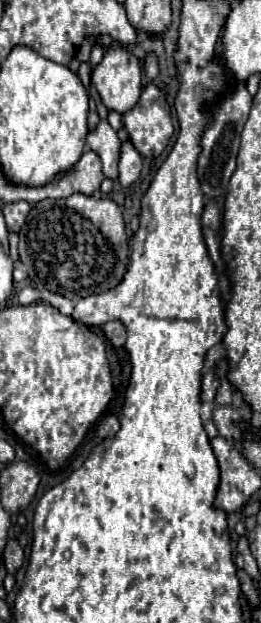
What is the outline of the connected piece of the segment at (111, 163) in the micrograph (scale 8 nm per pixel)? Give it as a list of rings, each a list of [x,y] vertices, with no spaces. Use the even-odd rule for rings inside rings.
[[[92,82],[88,90],[89,94],[96,101],[97,111],[101,120],[99,126],[87,134],[86,142],[89,144],[89,148],[101,158],[101,162],[103,162],[103,174],[105,174],[107,178],[113,178],[113,180],[115,180],[115,178],[117,178],[117,160],[119,160],[119,146],[121,146],[121,140],[117,138],[115,130],[107,124],[106,117],[108,115],[108,110],[101,101]]]

